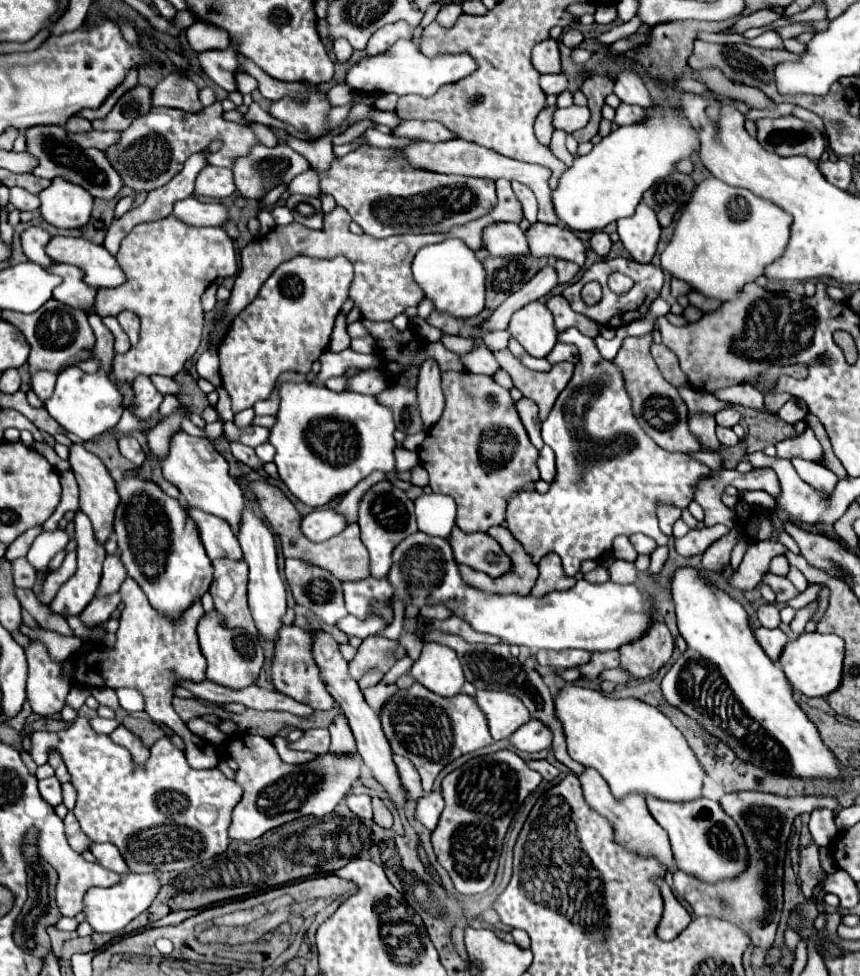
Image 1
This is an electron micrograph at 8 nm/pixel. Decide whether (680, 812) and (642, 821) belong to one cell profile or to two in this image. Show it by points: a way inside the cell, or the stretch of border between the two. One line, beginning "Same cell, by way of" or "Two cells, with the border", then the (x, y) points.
Two cells, with the border (645, 795), (644, 798), (649, 813), (665, 829), (669, 836), (672, 854), (675, 858), (675, 867)

